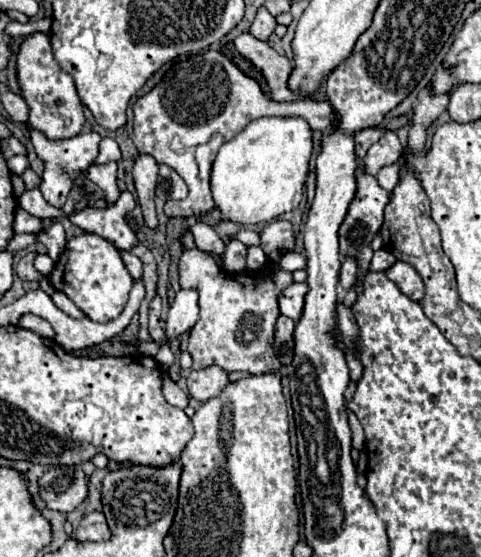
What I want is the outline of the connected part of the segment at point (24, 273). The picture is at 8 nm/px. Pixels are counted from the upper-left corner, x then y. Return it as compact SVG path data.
M32 252L32 254L22 256L22 260L18 262L16 274L18 274L22 280L42 280L42 278L44 278L44 274L40 274L40 272L34 268L34 258L36 258L36 256L38 256L38 254Z

